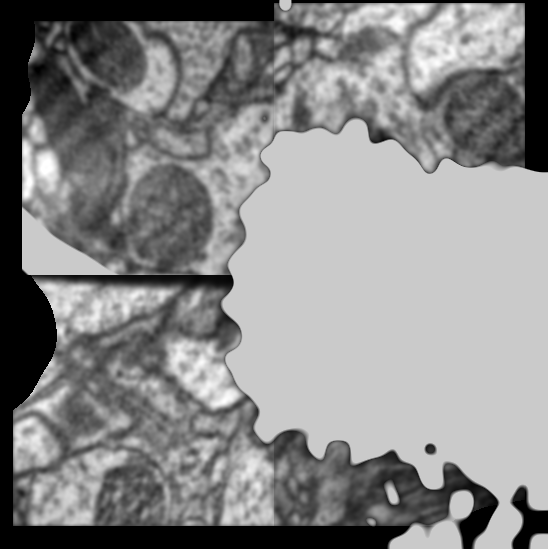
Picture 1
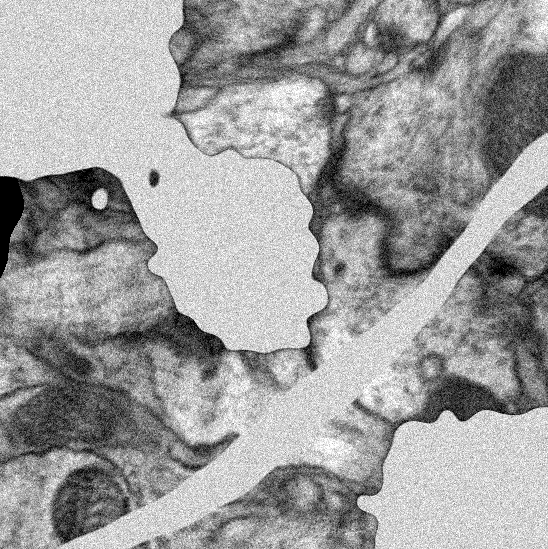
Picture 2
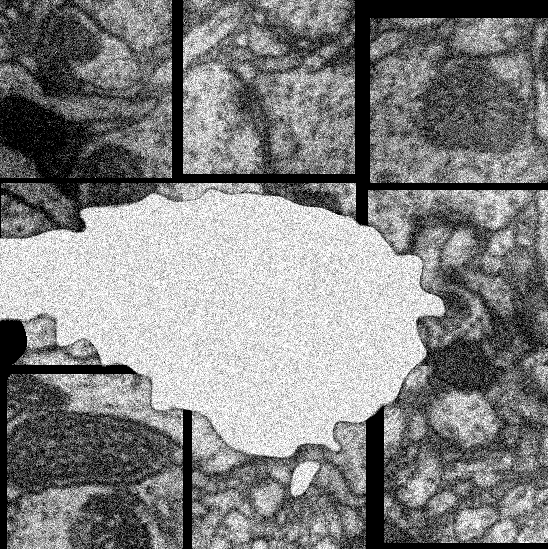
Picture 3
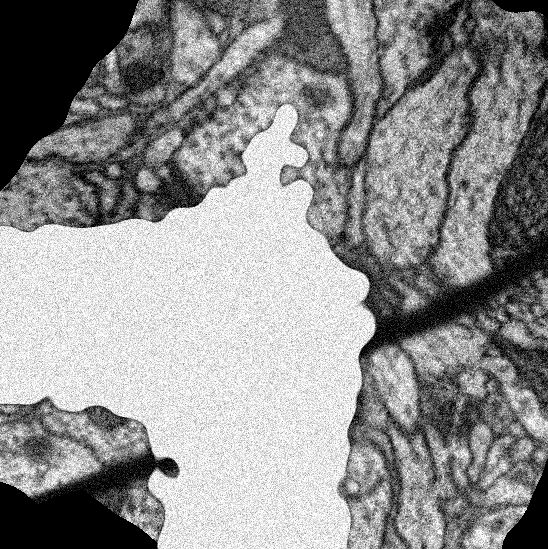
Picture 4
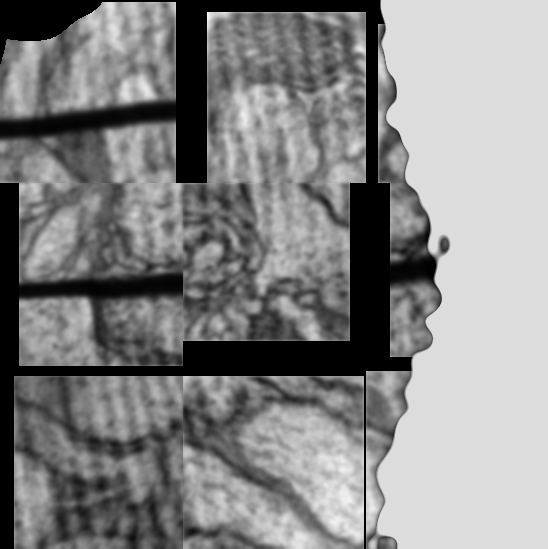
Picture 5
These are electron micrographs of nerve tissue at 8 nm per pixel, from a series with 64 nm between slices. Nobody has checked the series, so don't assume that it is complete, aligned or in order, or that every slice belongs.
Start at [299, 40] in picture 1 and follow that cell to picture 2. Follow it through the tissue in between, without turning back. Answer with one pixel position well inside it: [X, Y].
[409, 55]

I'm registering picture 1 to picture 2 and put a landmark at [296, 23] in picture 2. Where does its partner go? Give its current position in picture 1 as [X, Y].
[228, 42]

